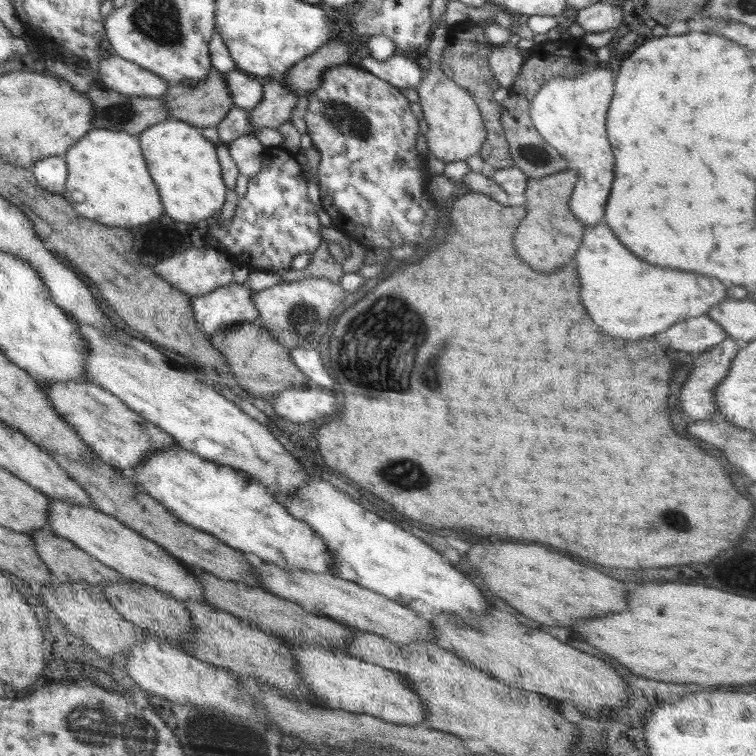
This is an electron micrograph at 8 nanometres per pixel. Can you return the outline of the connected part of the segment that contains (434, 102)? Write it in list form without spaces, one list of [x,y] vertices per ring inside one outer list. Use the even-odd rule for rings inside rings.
[[[440,68],[425,70],[424,78],[416,88],[418,104],[423,112],[423,119],[428,125],[427,152],[431,152],[444,163],[466,160],[482,148],[486,140],[486,127],[481,112],[473,98],[460,86],[447,78]]]

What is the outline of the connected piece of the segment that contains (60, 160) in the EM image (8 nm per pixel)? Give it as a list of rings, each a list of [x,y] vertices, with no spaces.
[[[48,156],[33,163],[30,169],[33,171],[39,187],[43,190],[52,194],[65,192],[68,167],[66,167],[64,156]]]

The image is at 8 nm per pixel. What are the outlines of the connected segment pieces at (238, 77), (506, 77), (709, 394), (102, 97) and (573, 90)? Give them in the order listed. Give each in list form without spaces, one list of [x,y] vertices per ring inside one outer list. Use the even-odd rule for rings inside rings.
[[[239,70],[230,71],[225,76],[234,107],[252,110],[262,102],[263,86],[255,80],[255,76]]]
[[[509,40],[492,48],[487,62],[499,87],[505,89],[511,87],[520,73],[525,58],[525,53]]]
[[[726,338],[724,342],[713,346],[707,351],[708,354],[700,358],[700,364],[692,370],[680,394],[680,406],[690,418],[716,419],[714,388],[718,386],[718,382],[726,378],[732,360],[739,350],[740,346],[732,338]]]
[[[100,84],[93,87],[87,95],[94,103],[93,126],[95,128],[126,131],[126,133],[139,138],[139,134],[150,126],[169,120],[168,107],[164,105],[164,101],[160,97],[136,97],[119,94]]]
[[[606,65],[599,66],[573,78],[549,78],[538,89],[530,105],[534,128],[568,161],[567,170],[575,170],[578,174],[567,204],[574,216],[588,228],[603,222],[614,182],[614,156],[606,132],[606,116],[614,89],[614,73]]]

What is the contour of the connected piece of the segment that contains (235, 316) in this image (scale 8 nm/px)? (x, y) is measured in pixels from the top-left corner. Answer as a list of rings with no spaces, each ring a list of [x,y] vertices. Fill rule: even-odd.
[[[230,283],[225,287],[210,291],[208,294],[192,296],[190,304],[198,329],[210,337],[221,330],[230,329],[232,325],[259,322],[258,309],[252,302],[254,292],[257,291],[243,284]]]

